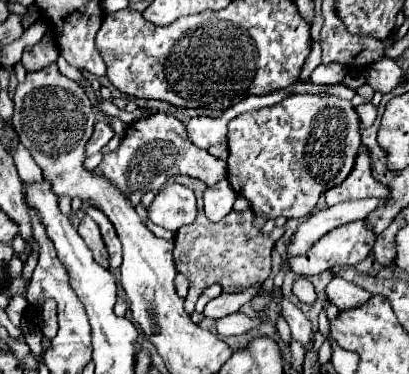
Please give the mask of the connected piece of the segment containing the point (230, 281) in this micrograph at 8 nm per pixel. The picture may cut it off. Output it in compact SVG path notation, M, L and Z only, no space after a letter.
M175 177L177 183L187 185L197 195L197 217L195 223L181 227L175 237L175 265L189 279L189 293L185 297L185 311L191 315L197 299L211 283L221 283L225 293L241 293L251 285L263 283L271 273L271 249L283 235L281 227L275 227L271 235L263 235L253 227L249 211L231 211L225 219L213 223L203 213L203 193L207 185L191 177Z

